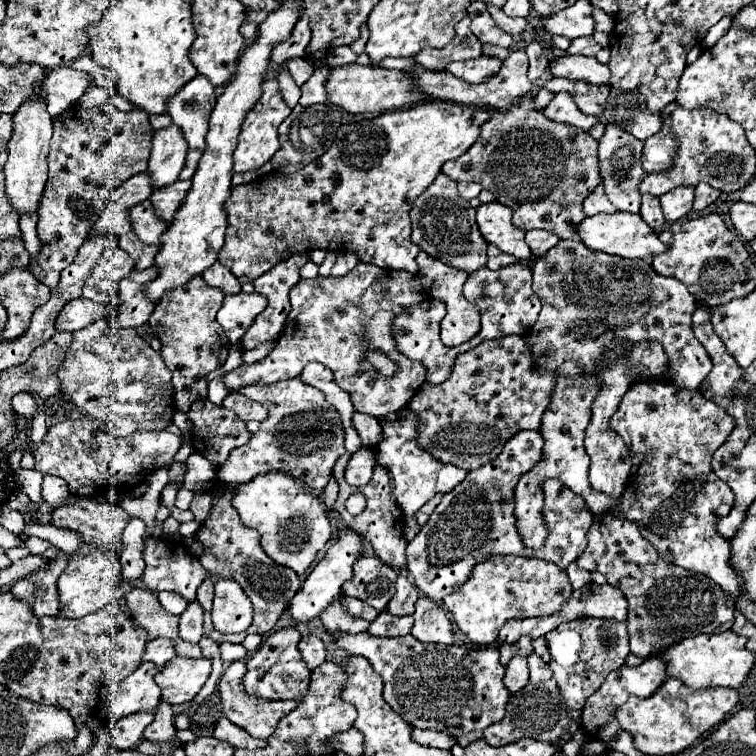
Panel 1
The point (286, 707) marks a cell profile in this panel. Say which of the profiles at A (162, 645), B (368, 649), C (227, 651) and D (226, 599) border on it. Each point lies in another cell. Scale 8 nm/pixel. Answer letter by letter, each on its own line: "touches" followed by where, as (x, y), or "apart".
A: apart
B: apart
C: touches (234, 661)
D: apart

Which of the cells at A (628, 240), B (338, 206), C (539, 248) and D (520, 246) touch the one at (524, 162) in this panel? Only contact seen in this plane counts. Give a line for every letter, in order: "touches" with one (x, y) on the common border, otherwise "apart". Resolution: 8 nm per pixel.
A: touches (576, 227)
B: touches (469, 146)
C: touches (545, 230)
D: touches (511, 215)

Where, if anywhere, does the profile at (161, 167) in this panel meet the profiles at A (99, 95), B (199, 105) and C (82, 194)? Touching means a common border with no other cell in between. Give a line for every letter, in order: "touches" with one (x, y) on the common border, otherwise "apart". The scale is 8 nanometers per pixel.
A: apart
B: touches (187, 147)
C: touches (150, 151)

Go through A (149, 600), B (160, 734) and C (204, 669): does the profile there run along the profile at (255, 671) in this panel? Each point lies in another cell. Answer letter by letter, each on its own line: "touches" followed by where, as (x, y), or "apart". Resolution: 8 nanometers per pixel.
A: apart
B: apart
C: apart

